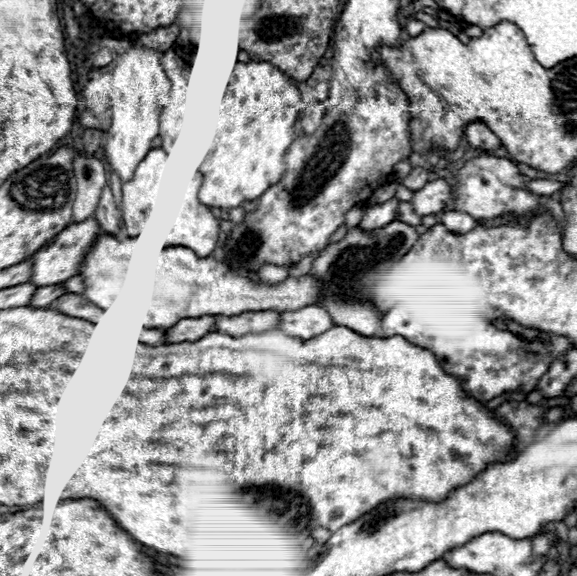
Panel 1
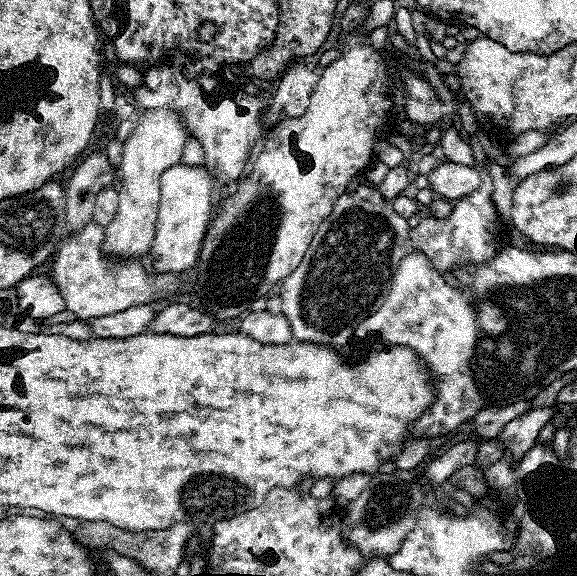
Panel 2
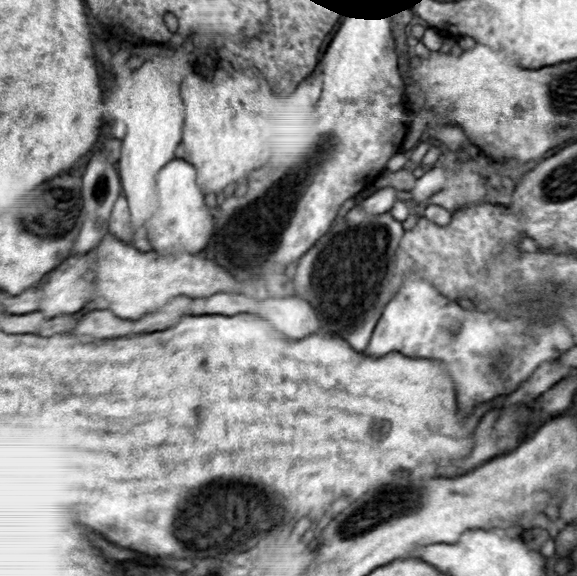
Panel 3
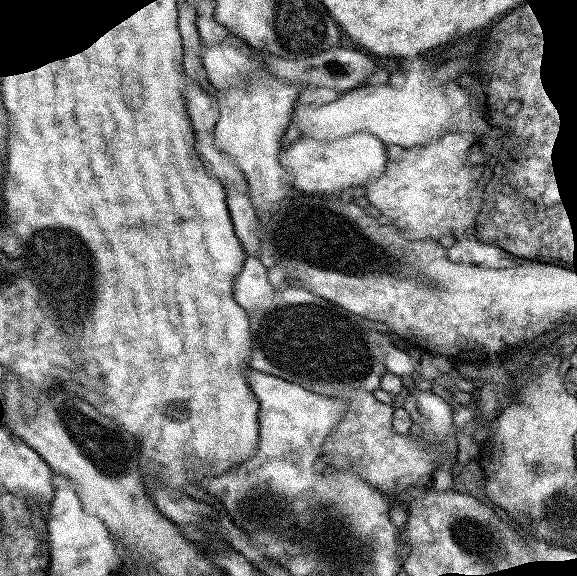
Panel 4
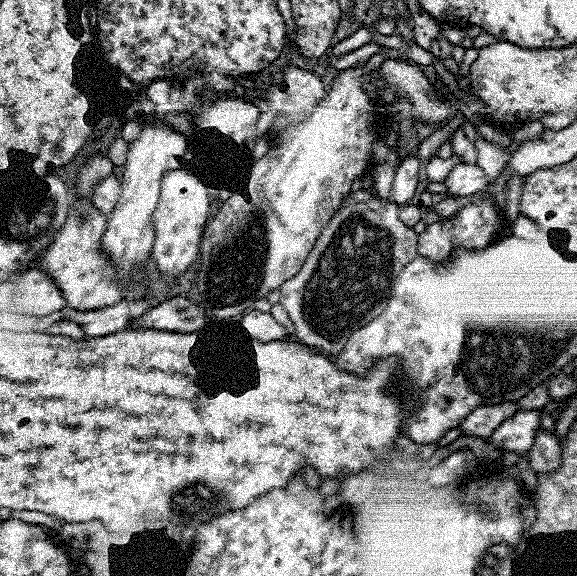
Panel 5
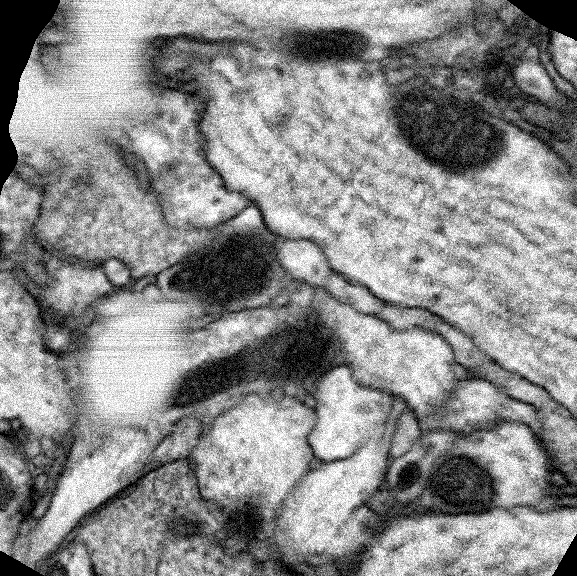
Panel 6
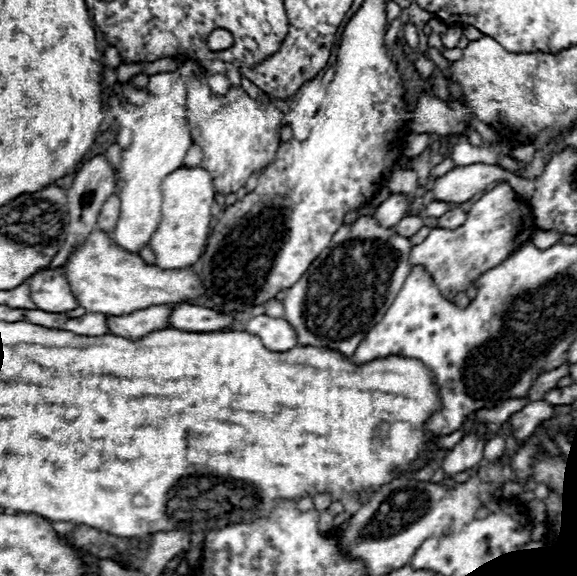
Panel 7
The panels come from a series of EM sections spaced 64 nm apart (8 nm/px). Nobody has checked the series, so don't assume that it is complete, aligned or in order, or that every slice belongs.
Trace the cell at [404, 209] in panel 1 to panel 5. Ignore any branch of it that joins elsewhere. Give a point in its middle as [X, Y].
[410, 215]

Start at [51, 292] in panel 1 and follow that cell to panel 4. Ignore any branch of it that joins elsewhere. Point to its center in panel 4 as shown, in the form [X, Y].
[192, 68]

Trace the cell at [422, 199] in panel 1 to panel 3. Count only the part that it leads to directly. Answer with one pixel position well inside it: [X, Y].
[436, 180]

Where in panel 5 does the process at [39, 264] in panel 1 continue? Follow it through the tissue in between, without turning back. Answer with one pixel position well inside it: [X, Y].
[36, 294]

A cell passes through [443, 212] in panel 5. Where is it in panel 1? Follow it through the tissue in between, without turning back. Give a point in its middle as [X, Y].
[457, 222]

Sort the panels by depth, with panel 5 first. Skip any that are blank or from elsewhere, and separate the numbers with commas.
5, 2, 7, 4, 3, 6, 1

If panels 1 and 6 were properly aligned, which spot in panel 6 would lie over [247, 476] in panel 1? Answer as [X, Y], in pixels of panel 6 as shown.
[426, 168]

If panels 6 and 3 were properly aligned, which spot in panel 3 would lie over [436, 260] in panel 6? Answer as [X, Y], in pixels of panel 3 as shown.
[183, 377]

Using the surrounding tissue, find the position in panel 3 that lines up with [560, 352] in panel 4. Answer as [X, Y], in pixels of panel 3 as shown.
[420, 59]

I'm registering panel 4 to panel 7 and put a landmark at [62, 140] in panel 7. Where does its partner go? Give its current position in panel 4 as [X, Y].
[380, 28]

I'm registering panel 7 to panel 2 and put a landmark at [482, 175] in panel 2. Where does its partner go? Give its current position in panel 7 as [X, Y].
[500, 170]

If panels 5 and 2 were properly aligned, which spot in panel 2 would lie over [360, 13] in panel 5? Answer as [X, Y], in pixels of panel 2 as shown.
[356, 6]

